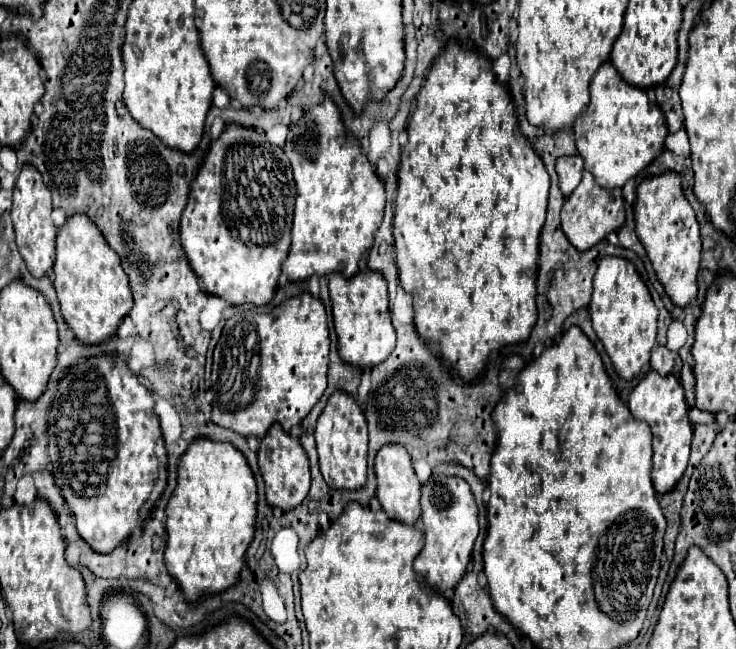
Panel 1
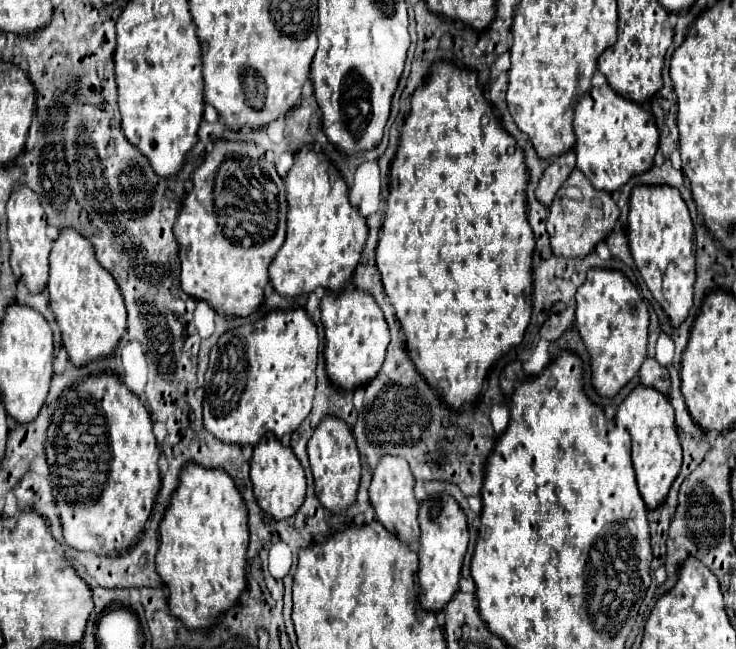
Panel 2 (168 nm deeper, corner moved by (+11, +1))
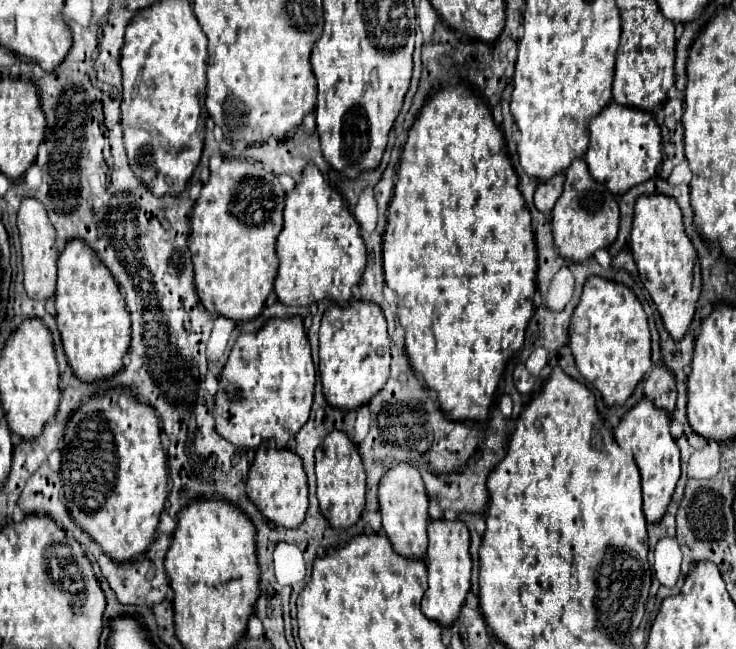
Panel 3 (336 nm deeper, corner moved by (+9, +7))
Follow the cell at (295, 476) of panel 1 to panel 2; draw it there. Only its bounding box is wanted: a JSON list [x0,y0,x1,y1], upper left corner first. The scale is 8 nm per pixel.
[251,434,305,520]

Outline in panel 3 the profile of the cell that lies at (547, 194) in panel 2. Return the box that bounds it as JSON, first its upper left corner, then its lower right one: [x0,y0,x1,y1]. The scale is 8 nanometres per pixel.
[535,174,565,214]

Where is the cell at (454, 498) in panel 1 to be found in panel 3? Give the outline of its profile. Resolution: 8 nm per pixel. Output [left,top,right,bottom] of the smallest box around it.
[421,520,471,626]

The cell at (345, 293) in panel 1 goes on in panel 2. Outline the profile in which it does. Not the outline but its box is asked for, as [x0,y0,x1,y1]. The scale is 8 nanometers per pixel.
[321,288,389,390]

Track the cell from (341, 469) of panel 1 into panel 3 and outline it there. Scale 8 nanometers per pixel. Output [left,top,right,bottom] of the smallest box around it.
[315,432,365,530]

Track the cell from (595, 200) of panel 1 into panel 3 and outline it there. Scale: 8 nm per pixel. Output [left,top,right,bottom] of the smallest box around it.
[553,158,619,262]

